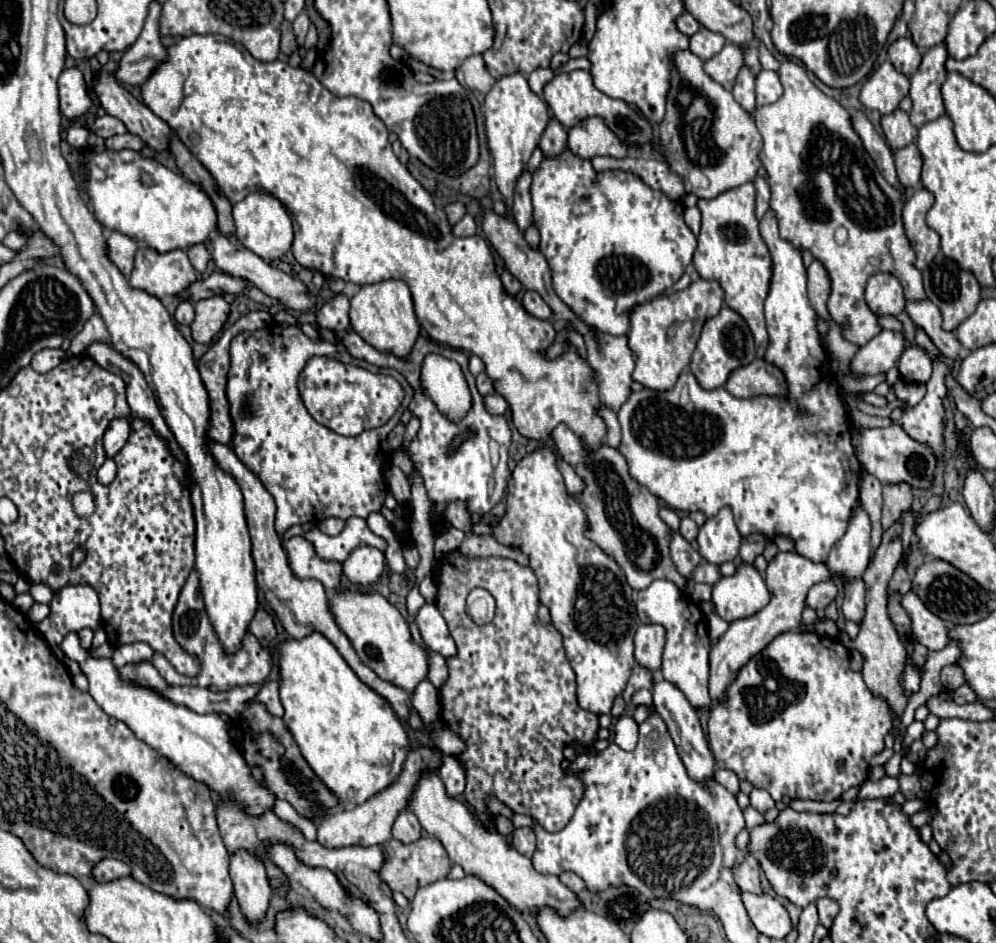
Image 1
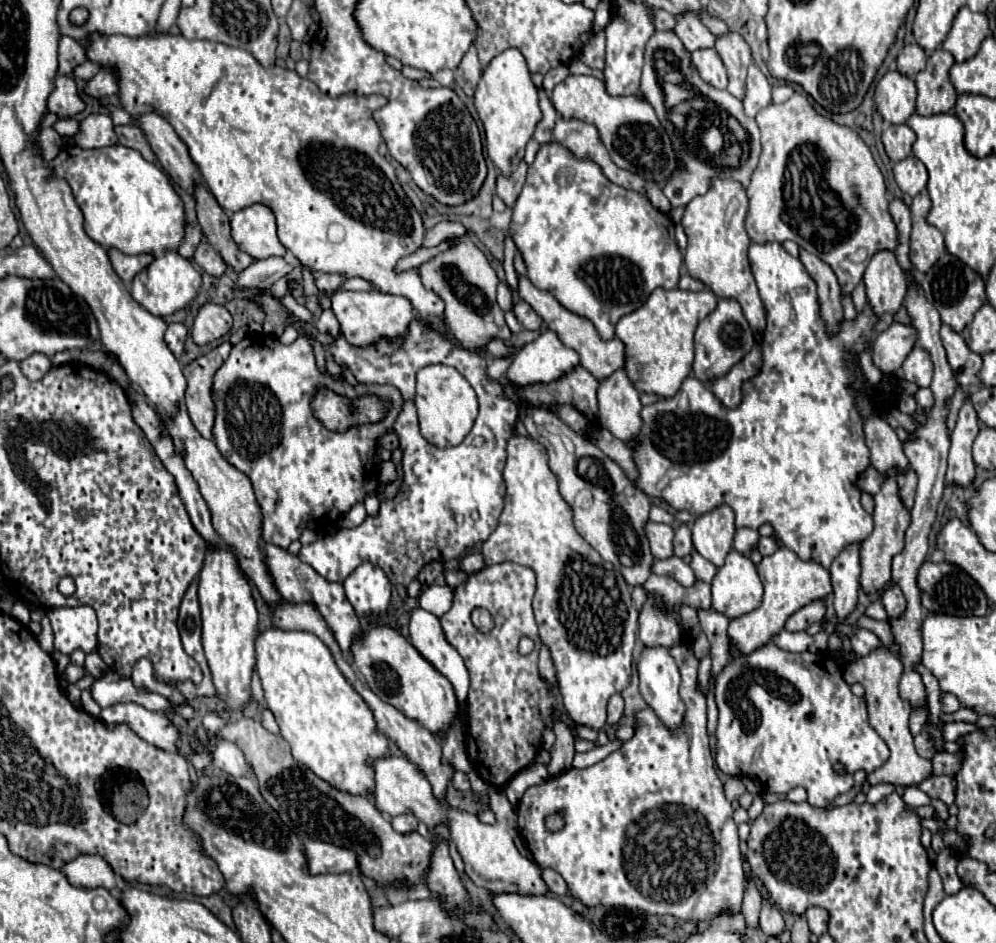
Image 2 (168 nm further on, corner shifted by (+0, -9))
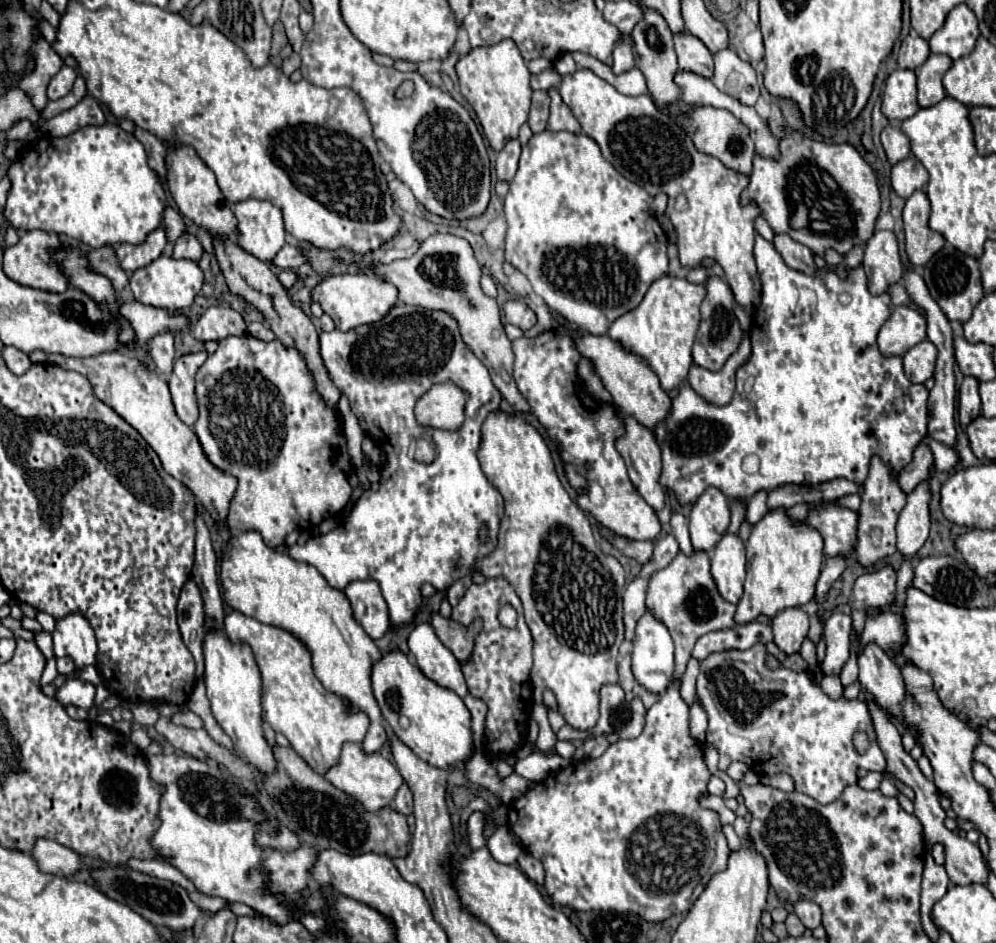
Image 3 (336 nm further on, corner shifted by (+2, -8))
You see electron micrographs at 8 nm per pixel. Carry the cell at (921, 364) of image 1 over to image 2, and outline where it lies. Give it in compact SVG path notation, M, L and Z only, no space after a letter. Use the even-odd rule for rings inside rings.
M914 347L904 365L902 365L902 377L906 381L912 381L916 383L918 387L928 387L930 381L932 381L932 359L930 359L930 353L922 347Z

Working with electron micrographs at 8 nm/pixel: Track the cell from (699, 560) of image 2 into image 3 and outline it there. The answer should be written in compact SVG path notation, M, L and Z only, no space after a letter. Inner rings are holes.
M672 514L672 532L680 544L680 550L686 554L686 556L692 556L694 554L694 548L692 548L692 542L690 542L690 534L688 534L688 522L682 514Z

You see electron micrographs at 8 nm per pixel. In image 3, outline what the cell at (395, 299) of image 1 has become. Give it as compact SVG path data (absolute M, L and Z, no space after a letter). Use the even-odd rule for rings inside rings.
M338 274L326 278L312 290L312 300L318 300L322 310L332 316L336 328L348 332L350 328L358 328L362 324L374 324L398 304L398 290L388 282L378 282L374 276L358 276L358 274Z

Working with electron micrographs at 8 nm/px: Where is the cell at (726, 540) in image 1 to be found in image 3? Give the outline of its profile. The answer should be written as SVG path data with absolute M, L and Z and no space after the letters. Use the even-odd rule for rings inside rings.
M708 488L690 512L692 546L700 552L712 552L714 544L728 532L730 508L728 498L718 488Z

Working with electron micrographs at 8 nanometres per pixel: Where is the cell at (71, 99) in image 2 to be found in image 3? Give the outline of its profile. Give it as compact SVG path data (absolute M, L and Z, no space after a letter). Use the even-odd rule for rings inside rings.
M62 66L58 70L58 74L50 80L50 86L48 86L48 100L60 100L62 96L66 96L72 88L76 80L76 70L70 68L70 66Z

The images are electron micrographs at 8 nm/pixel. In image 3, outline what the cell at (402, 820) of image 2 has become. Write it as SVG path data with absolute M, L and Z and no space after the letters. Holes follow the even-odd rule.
M406 784L398 790L396 798L392 800L392 808L396 812L404 814L404 816L410 816L412 814L412 792L410 792L410 788Z

